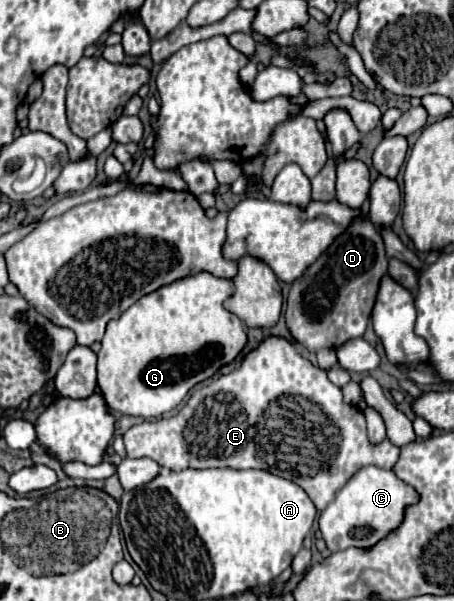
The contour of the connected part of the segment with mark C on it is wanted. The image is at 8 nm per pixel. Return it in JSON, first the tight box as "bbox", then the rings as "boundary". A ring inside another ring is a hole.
{"bbox":[319,465,419,551],"boundary":[[[369,465],[359,469],[321,511],[319,531],[331,551],[343,551],[347,547],[371,547],[401,523],[405,505],[417,501],[419,495],[415,489],[399,481],[393,471]]]}

